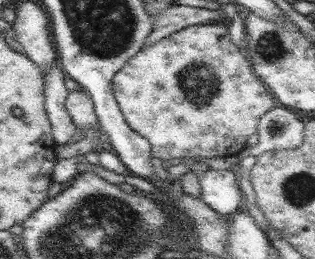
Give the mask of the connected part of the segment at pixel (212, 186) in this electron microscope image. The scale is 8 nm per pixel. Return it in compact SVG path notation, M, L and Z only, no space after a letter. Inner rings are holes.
M207 170L200 173L201 198L223 216L233 216L240 211L243 192L240 179L228 170Z

